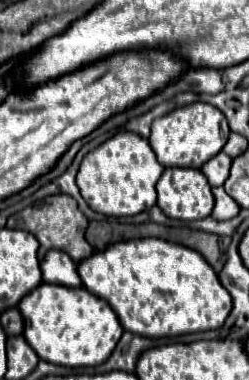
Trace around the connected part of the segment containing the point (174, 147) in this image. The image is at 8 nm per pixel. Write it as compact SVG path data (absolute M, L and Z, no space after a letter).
M191 103L155 119L149 143L157 155L157 161L161 161L163 167L201 169L209 157L213 157L223 149L227 137L229 137L229 127L221 111L217 111L213 105L207 103Z

